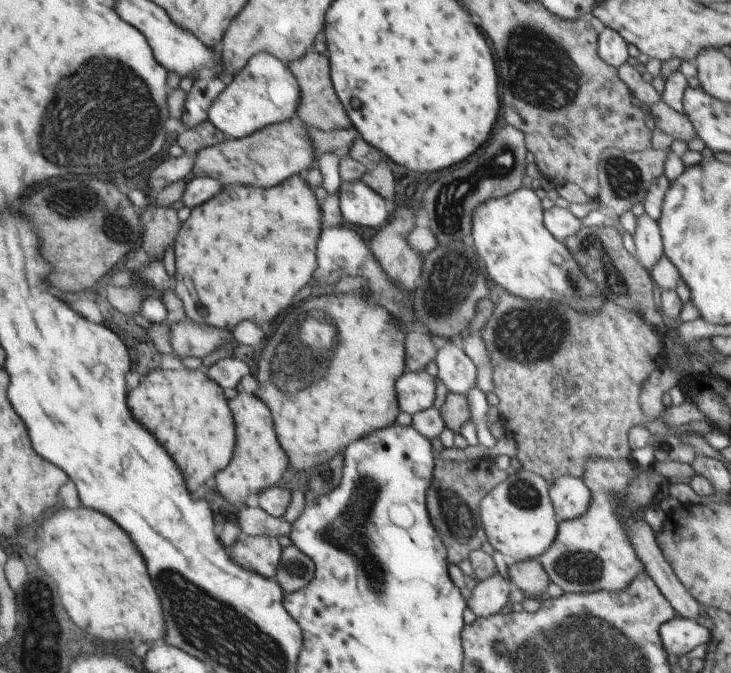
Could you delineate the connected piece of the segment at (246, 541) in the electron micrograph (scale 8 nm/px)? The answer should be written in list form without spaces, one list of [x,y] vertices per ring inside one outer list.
[[[244,536],[232,548],[234,562],[248,566],[268,578],[276,580],[276,570],[282,558],[282,548],[278,539],[271,536]]]

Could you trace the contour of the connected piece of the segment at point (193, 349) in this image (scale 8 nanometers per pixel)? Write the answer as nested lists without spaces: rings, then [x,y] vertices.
[[[188,318],[170,324],[170,344],[180,358],[198,358],[203,352],[224,346],[231,337],[230,330],[199,325]]]

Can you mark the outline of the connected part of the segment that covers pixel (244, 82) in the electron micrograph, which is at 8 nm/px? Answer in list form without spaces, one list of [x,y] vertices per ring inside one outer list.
[[[254,54],[242,70],[227,80],[220,96],[208,110],[209,121],[230,139],[250,136],[266,126],[282,124],[296,117],[301,92],[289,65],[271,54]]]

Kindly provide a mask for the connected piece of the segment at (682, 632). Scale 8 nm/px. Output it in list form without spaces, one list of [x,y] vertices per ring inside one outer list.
[[[677,615],[659,628],[659,635],[665,652],[684,656],[700,644],[707,644],[710,633],[696,620]]]

